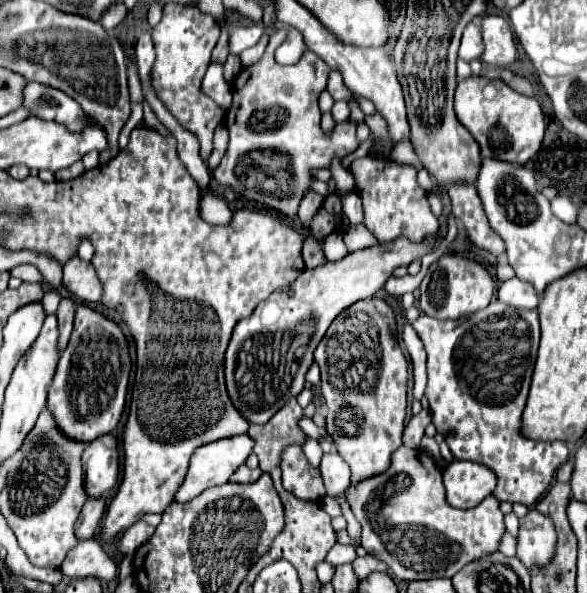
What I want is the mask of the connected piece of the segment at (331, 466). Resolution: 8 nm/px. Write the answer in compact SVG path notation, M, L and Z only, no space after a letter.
M325 453L321 459L321 465L319 465L319 471L321 471L323 483L325 483L327 495L335 497L337 493L341 493L349 487L349 467L339 455Z

